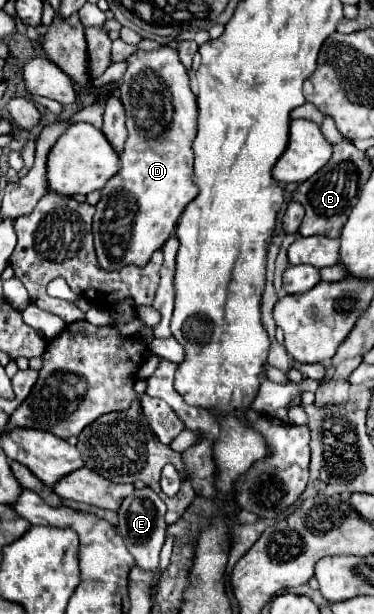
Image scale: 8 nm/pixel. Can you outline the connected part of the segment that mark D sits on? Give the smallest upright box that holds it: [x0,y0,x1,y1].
[93,46,199,270]

